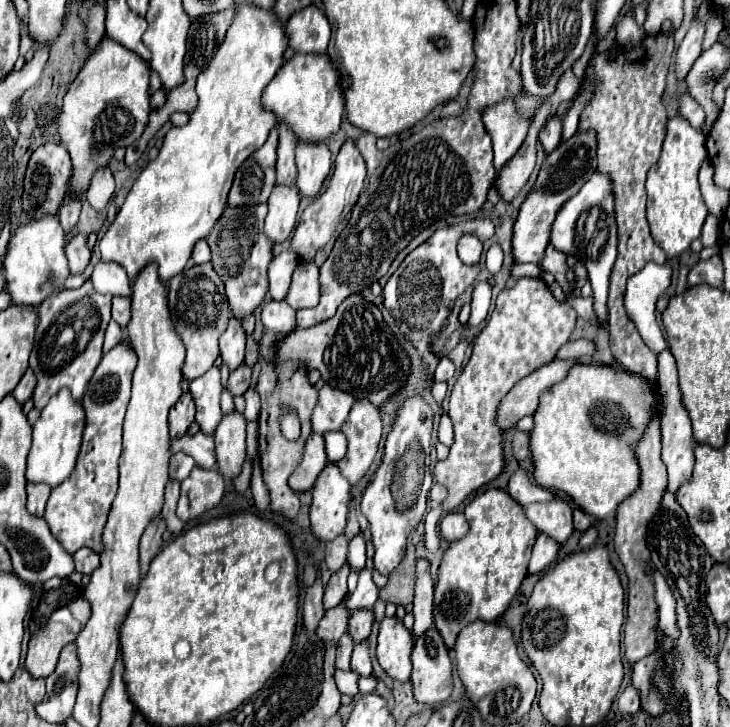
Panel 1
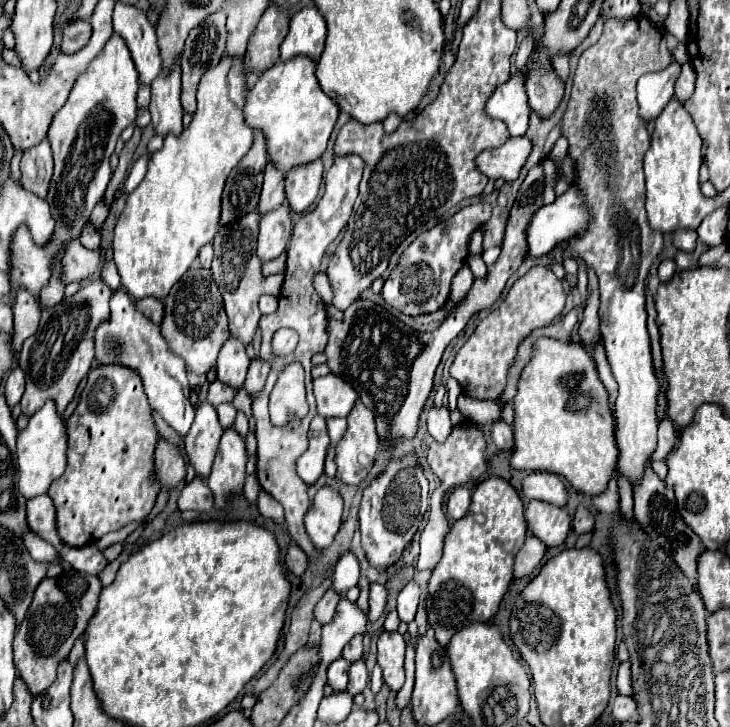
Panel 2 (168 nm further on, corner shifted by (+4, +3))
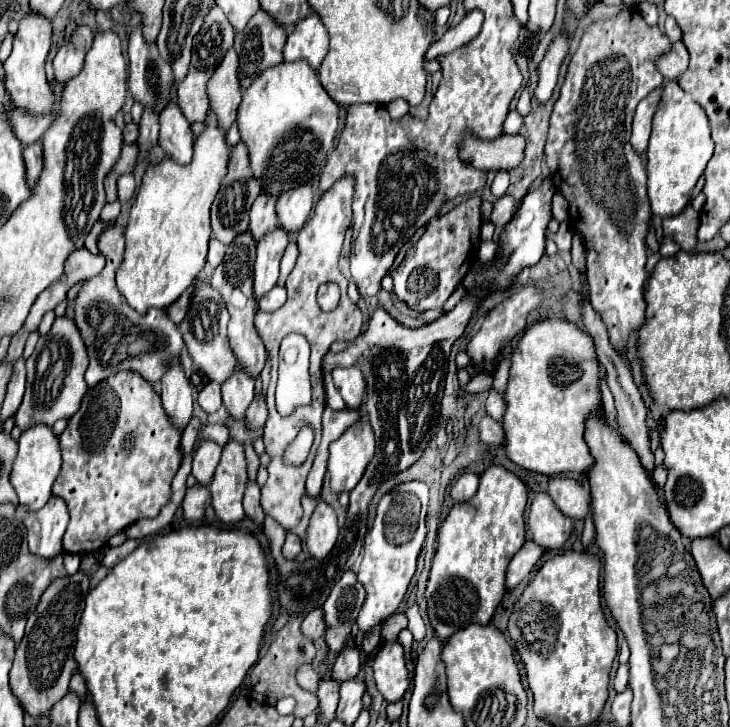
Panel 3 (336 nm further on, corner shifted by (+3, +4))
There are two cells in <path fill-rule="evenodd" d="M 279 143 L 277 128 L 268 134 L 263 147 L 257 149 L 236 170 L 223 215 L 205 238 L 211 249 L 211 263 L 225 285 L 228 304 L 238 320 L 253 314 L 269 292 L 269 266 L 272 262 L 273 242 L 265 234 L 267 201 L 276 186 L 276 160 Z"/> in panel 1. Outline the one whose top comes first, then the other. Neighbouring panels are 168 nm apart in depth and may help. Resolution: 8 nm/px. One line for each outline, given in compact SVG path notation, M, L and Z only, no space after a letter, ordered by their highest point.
M273 128L264 146L246 158L236 170L227 198L227 206L267 204L272 188L276 186L278 143L278 129Z
M267 204L226 206L223 215L205 238L211 249L211 263L225 285L228 304L238 320L253 314L269 292L269 266L272 262L273 242L265 234Z

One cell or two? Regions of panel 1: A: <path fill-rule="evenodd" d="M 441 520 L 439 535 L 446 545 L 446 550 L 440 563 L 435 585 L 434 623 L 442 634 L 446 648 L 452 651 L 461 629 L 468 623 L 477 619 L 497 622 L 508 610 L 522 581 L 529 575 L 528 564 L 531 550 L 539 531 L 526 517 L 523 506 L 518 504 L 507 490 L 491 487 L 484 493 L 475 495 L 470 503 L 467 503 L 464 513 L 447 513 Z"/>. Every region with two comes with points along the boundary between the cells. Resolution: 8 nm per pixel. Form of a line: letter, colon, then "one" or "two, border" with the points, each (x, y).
A: two, border (463, 513), (468, 525), (467, 533), (462, 538), (446, 545)

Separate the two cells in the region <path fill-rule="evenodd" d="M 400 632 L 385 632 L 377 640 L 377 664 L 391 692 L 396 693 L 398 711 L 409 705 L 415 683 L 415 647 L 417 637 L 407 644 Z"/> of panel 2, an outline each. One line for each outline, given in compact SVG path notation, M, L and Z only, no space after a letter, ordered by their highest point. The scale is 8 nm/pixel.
M385 632L377 640L377 664L382 669L384 683L393 693L398 693L405 682L406 645L400 632Z
M412 637L409 643L406 645L405 654L405 682L400 688L400 691L396 693L395 703L398 711L404 710L409 705L411 694L414 689L415 683L415 647L417 644L417 637Z

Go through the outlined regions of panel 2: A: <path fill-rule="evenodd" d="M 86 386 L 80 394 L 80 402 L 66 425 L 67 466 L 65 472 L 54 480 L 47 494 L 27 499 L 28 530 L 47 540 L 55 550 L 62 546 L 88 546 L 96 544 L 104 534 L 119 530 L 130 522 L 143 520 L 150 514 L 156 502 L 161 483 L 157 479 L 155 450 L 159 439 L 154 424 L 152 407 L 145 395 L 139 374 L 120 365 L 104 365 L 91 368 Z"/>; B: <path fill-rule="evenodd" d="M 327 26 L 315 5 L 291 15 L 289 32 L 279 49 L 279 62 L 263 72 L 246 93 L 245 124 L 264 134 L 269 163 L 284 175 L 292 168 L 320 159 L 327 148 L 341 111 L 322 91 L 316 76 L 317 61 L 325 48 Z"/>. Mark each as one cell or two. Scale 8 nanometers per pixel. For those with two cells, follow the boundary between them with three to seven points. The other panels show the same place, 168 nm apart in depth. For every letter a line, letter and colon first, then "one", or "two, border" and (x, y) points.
A: two, border (48, 493), (47, 495), (55, 508), (57, 533), (59, 539), (65, 544)
B: two, border (279, 61), (286, 60), (295, 55), (307, 55), (316, 61)

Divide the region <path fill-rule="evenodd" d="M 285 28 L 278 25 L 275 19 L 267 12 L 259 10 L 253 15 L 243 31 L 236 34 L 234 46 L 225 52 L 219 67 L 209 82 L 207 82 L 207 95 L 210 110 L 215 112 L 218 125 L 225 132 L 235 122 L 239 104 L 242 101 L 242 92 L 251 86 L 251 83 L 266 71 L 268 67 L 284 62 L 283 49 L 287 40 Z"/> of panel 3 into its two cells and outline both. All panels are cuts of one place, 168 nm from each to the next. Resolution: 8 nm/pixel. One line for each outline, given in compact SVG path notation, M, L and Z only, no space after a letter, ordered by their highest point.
M259 10L245 29L236 34L234 48L239 57L238 76L242 91L268 67L284 62L282 52L288 36L285 30L271 15Z
M232 46L209 82L207 82L207 95L210 110L215 112L218 125L225 132L235 122L239 104L242 101L242 89L238 76L239 57L236 48Z

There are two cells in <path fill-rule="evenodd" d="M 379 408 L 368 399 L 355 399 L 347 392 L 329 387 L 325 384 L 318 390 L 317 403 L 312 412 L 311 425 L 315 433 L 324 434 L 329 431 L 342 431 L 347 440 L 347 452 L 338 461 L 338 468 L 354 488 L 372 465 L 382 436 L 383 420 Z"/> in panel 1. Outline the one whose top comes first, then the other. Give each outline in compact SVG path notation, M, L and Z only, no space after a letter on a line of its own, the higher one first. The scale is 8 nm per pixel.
M325 384L318 390L317 403L312 412L311 425L315 433L338 431L348 418L355 397Z
M355 399L350 412L348 412L348 418L340 428L340 431L346 436L347 452L337 464L340 472L344 474L344 477L354 488L358 487L360 480L368 472L368 468L370 468L376 456L383 429L383 420L380 413L379 408L372 405L368 399Z

